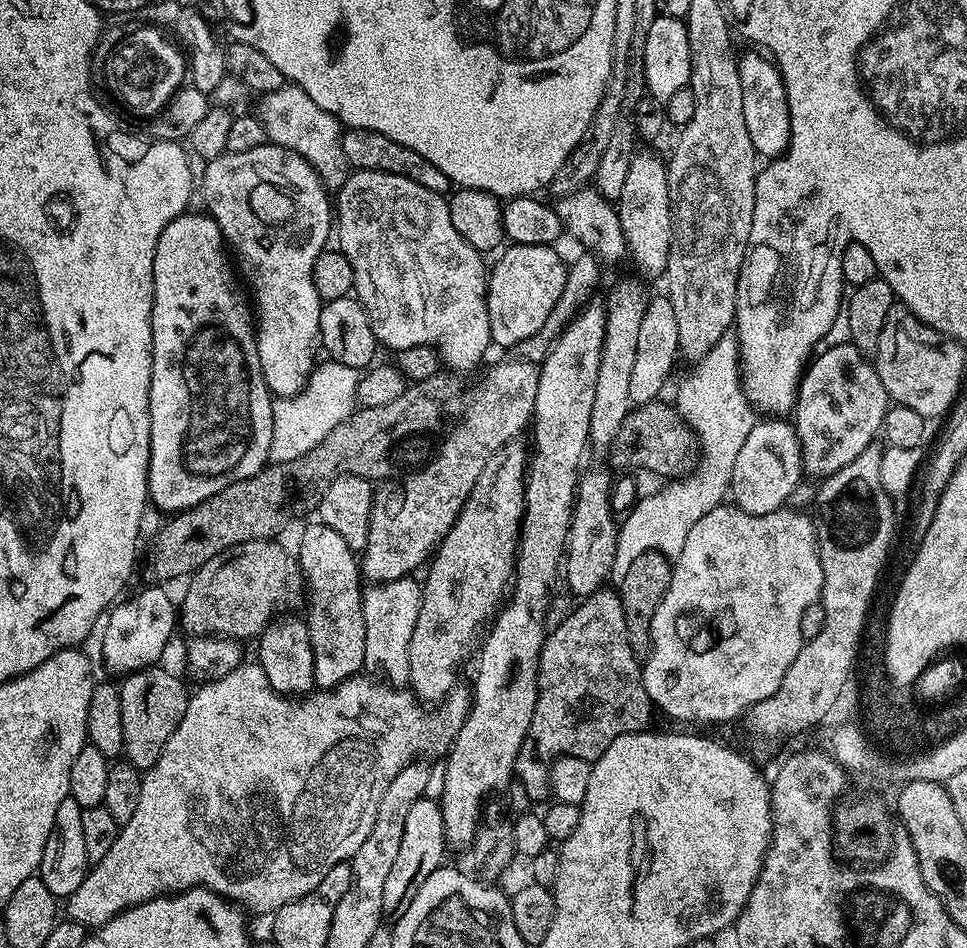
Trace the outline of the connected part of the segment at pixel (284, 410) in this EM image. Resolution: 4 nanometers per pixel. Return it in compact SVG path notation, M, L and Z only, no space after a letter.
M334 359L321 361L303 390L296 396L277 397L272 403L274 426L271 428L271 446L268 457L273 462L293 461L318 446L335 426L354 412L358 406L356 394L361 377L359 369L343 366Z

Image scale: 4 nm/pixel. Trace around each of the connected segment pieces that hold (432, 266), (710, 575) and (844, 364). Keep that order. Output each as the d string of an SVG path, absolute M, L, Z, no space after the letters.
M356 170L344 181L343 186L338 189L338 195L334 200L334 220L338 225L338 236L340 232L339 251L343 252L345 258L350 262L353 270L354 295L366 310L370 318L370 326L374 330L377 341L384 344L391 350L401 348L413 348L419 344L424 344L428 348L436 349L436 353L441 361L453 373L465 374L471 368L476 368L480 364L480 359L487 354L488 348L492 344L490 334L490 318L488 317L488 276L486 275L485 257L470 242L466 242L458 230L454 230L454 222L450 222L450 210L447 199L439 192L426 190L426 186L418 186L418 182L410 182L410 178L402 178L398 174L386 174L385 172L365 172Z
M728 502L710 510L710 514L705 514L691 528L690 534L686 534L686 546L682 546L672 564L670 586L666 586L666 594L662 594L658 610L654 610L652 653L642 664L646 694L652 699L653 705L676 720L693 720L696 724L724 724L735 716L743 717L749 708L773 696L778 686L782 686L782 678L786 676L786 670L790 670L790 662L798 658L800 645L805 643L801 629L802 612L810 603L820 600L823 585L822 562L816 549L816 528L809 513L795 512L792 506L785 506L770 514L750 514Z
M851 342L824 348L821 353L805 367L794 409L804 472L815 478L833 476L842 466L850 466L862 450L873 447L872 439L881 435L890 407L886 386L878 378L875 363Z

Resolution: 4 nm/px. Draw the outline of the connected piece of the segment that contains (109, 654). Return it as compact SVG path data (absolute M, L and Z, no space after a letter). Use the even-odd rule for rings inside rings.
M163 587L144 588L137 596L129 600L121 599L107 613L103 621L104 633L100 636L100 652L104 655L104 664L112 672L127 674L139 668L151 668L164 652L172 631L178 628L178 608L163 592ZM108 620L108 621L107 621Z

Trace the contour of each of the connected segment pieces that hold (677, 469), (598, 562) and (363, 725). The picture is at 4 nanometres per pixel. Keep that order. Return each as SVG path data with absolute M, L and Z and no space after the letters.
M654 399L649 404L633 407L624 420L624 425L612 439L611 451L624 456L628 468L644 467L646 471L664 478L683 478L696 466L698 445L691 426L676 413L671 403L660 404Z
M592 468L579 477L576 485L576 502L572 505L572 521L568 527L568 542L562 557L562 576L568 579L568 588L583 598L594 594L599 588L605 587L607 576L613 575L612 567L616 561L616 537L618 535L618 520L611 510L611 492L614 476L604 468Z
M241 662L224 676L201 683L204 685L189 695L186 714L182 714L182 722L178 722L174 734L170 734L158 762L143 773L142 794L138 798L137 808L134 809L134 818L120 825L120 833L118 838L114 838L114 846L110 846L107 854L102 854L98 863L89 867L82 886L78 886L74 894L66 897L67 919L77 920L85 929L95 930L113 920L118 913L144 904L158 895L185 892L187 888L197 886L217 892L225 900L249 913L252 911L274 914L282 906L310 894L310 890L314 890L314 886L318 886L318 882L322 882L322 878L326 878L326 874L330 874L336 864L351 861L358 846L366 842L366 837L374 826L374 818L378 815L378 802L382 802L382 794L386 794L386 786L394 782L398 770L423 756L443 757L451 748L458 730L462 730L470 707L469 689L457 686L447 698L433 707L436 709L432 716L420 716L421 701L417 700L411 691L389 686L371 675L364 675L368 674L351 676L349 680L343 680L337 688L316 690L300 699L281 696L279 692L275 692L256 662Z

